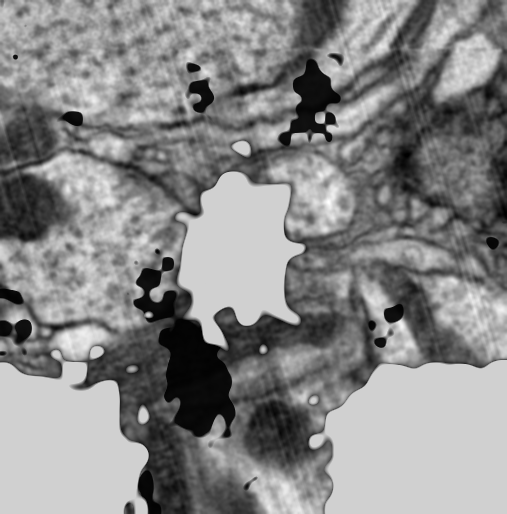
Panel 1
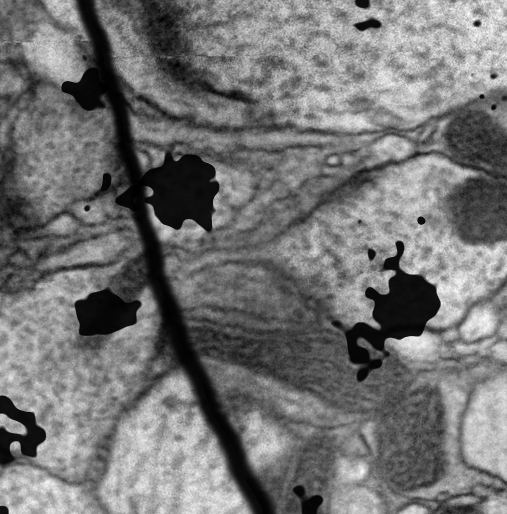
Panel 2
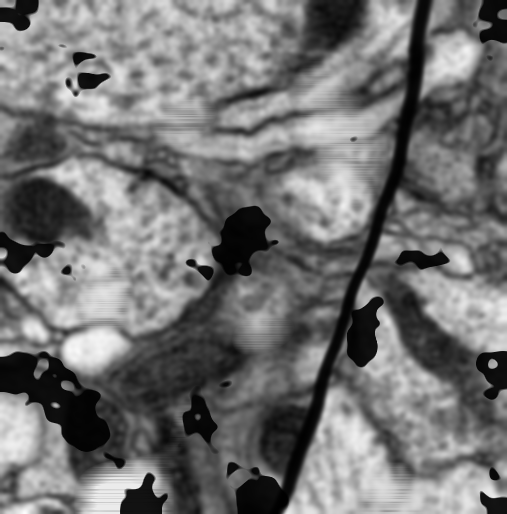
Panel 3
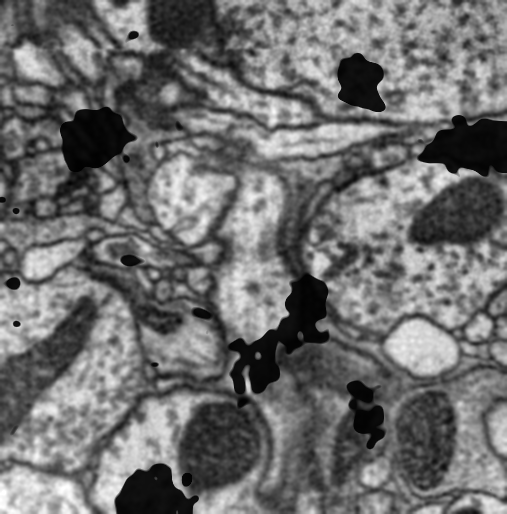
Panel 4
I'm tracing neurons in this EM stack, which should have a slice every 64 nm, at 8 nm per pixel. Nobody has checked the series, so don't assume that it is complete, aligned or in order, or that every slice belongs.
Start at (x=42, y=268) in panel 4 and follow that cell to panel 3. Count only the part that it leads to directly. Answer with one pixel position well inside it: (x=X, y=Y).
(x=456, y=258)

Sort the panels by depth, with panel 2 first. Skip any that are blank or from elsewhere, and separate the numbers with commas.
2, 1, 3, 4

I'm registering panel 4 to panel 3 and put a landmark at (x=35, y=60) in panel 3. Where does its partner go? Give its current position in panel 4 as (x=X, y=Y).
(x=478, y=58)

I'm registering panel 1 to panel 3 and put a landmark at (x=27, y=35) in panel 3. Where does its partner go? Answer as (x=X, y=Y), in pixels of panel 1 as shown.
(x=21, y=33)

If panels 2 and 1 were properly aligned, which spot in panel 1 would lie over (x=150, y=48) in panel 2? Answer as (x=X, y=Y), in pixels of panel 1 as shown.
(x=336, y=40)

